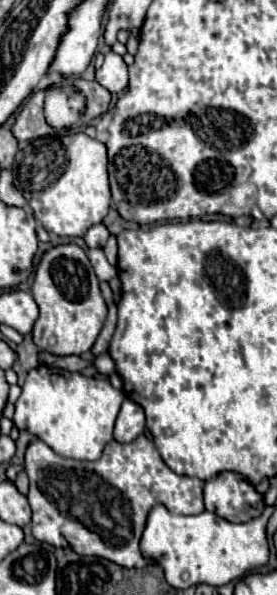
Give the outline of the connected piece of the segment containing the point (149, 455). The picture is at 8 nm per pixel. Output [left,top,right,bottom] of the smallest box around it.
[24,434,204,568]

